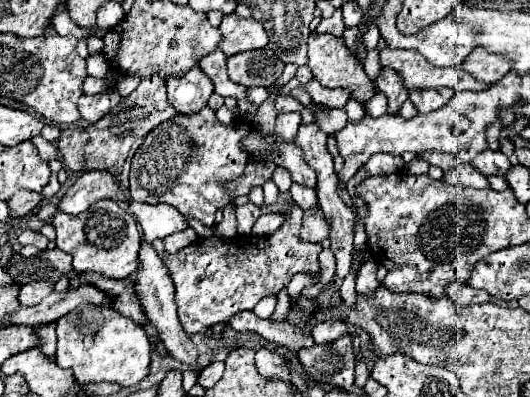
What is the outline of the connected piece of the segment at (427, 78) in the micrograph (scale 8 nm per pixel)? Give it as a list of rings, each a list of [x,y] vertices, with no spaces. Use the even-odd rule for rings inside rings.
[[[382,49],[380,65],[394,69],[408,91],[426,91],[438,87],[450,87],[454,91],[460,89],[486,89],[484,83],[476,81],[468,75],[462,65],[456,67],[434,67],[420,53],[408,49]]]

